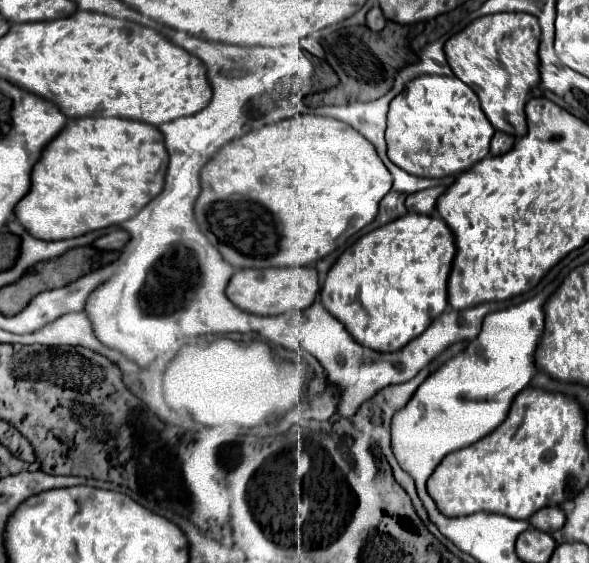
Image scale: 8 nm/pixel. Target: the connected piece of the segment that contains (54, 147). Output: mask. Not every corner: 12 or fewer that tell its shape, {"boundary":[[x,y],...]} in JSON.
{"boundary":[[68,120],[16,218],[76,238],[162,192],[156,126]]}

